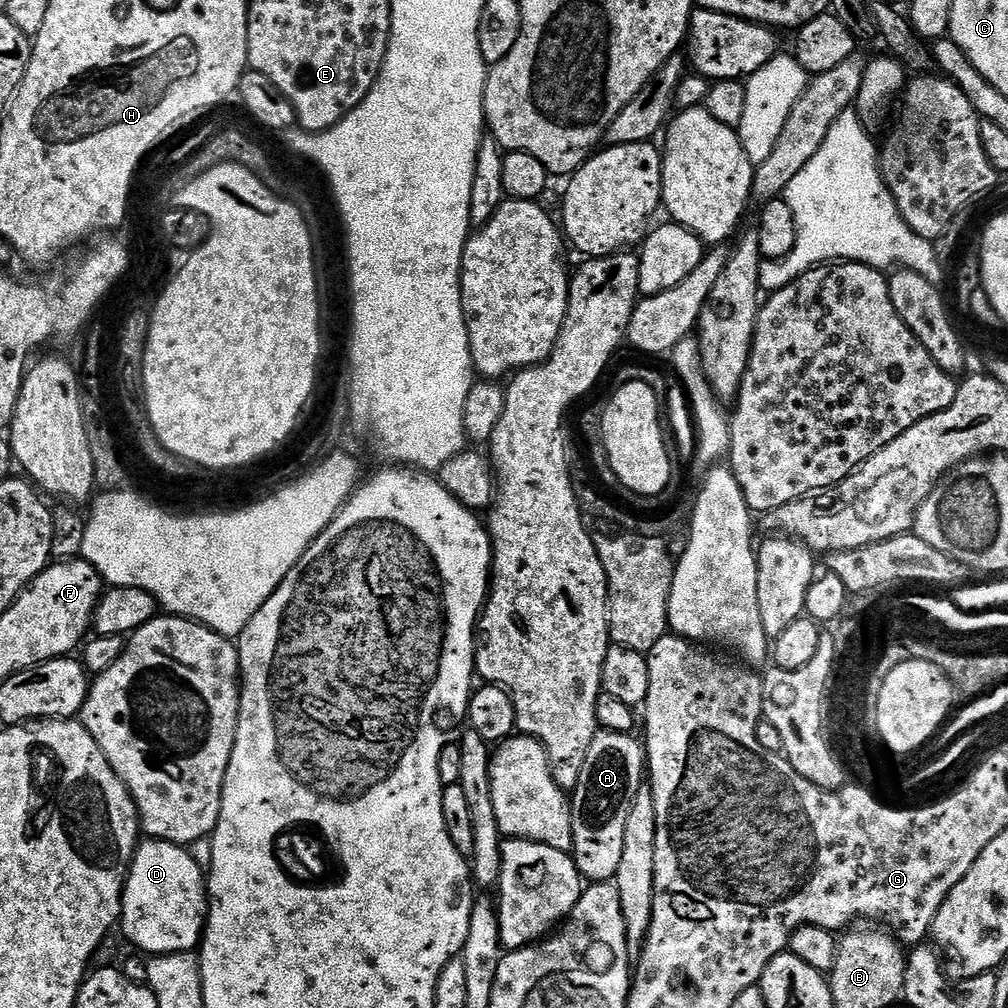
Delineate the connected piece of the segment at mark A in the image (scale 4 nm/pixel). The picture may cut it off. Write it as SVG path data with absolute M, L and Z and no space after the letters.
M597 731L594 742L590 742L590 754L586 754L586 766L582 766L578 786L570 796L574 822L571 855L581 877L588 882L611 881L618 870L618 862L622 862L622 837L626 834L626 818L630 818L630 806L638 790L646 784L646 748L634 737L626 732Z

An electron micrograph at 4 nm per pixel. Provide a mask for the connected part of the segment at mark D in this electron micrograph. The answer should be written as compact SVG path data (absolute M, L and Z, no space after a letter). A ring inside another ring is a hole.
M145 839L132 855L128 878L124 881L124 906L120 910L119 923L133 944L133 949L152 956L165 956L175 952L191 952L199 945L204 934L204 922L208 918L208 885L206 872L191 856L187 847L165 840Z

